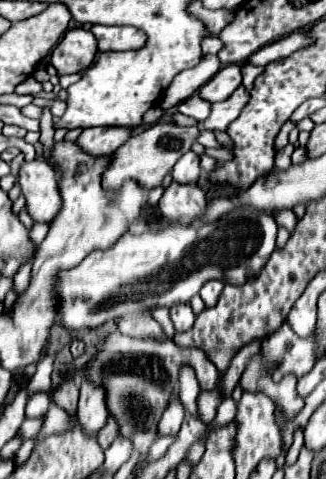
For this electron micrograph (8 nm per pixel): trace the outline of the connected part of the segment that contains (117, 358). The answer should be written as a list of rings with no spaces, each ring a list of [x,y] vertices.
[[[112,334],[106,338],[104,350],[90,362],[86,372],[88,378],[104,384],[108,392],[108,410],[118,420],[120,434],[126,438],[130,436],[134,448],[138,448],[144,456],[150,444],[154,442],[154,430],[160,420],[160,414],[164,412],[172,392],[178,388],[178,368],[184,362],[196,368],[198,382],[202,382],[204,390],[214,390],[216,384],[220,384],[218,370],[202,350],[178,348],[172,340],[166,342],[168,338],[160,338],[160,340],[162,342],[156,342],[156,338],[130,338],[130,336]]]

